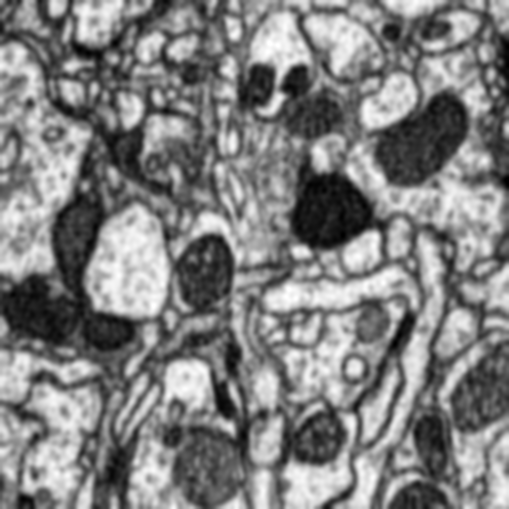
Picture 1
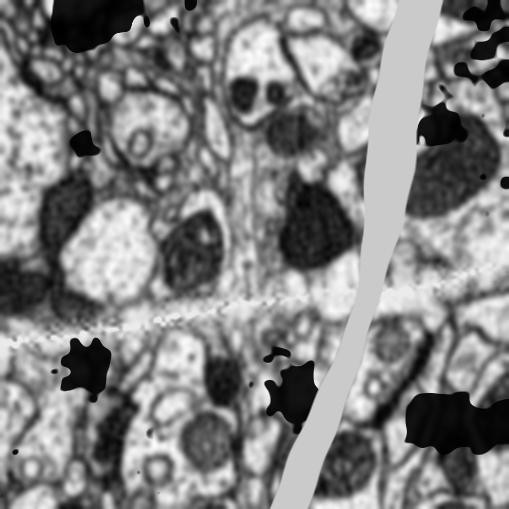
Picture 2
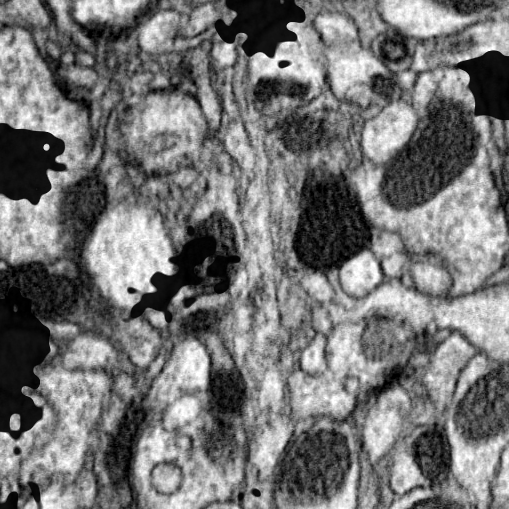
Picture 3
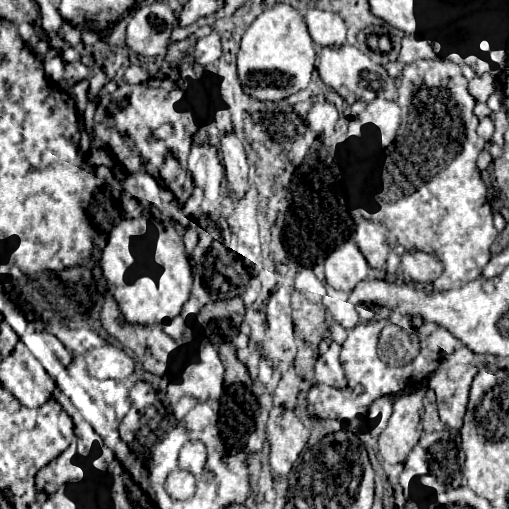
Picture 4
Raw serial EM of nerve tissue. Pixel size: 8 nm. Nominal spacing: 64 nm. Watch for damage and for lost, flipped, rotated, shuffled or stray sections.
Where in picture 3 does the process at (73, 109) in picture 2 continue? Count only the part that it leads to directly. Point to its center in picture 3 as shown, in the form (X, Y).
(113, 98)

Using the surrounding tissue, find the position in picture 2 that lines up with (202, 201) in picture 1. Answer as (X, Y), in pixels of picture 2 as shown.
(190, 182)

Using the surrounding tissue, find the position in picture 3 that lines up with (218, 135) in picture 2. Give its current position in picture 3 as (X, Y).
(234, 135)

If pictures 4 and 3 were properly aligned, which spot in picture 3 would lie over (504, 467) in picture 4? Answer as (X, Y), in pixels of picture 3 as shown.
(490, 460)

